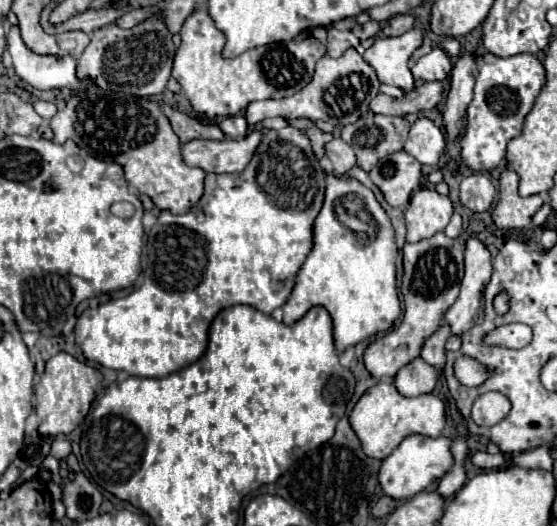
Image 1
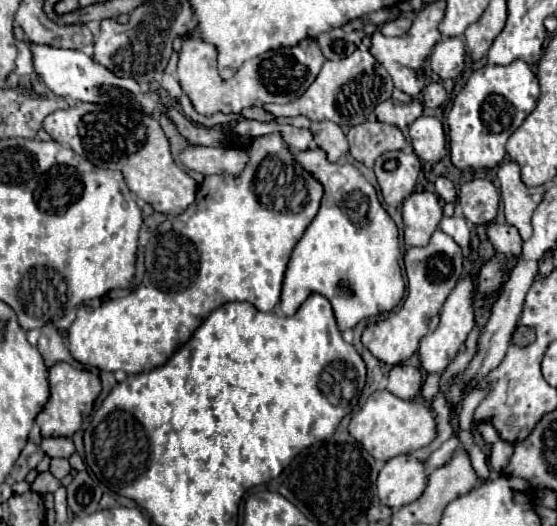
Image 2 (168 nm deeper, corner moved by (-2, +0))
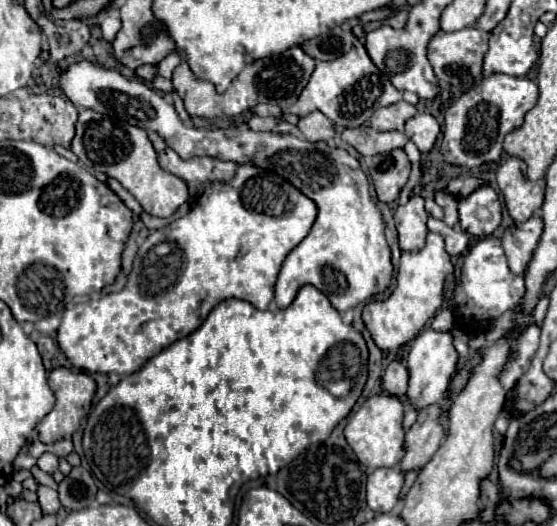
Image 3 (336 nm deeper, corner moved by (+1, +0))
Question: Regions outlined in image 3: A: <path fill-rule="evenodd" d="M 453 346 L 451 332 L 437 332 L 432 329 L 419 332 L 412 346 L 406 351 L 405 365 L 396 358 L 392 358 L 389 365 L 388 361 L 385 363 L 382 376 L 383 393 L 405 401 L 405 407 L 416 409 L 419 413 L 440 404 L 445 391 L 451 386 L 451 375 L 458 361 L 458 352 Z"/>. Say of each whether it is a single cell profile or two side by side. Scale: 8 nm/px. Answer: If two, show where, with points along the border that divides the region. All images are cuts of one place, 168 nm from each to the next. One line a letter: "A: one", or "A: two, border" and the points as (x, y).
A: two, border (405, 365), (408, 374), (405, 400)

